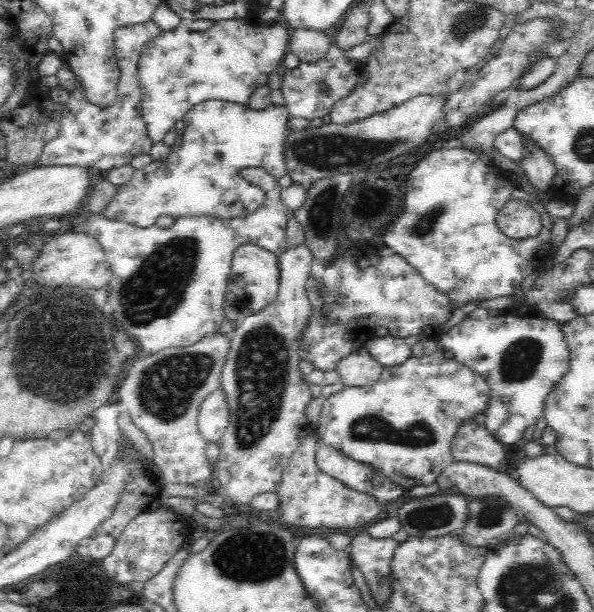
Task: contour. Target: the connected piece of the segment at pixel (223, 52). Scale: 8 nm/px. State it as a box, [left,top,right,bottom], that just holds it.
[136,20,290,143]

